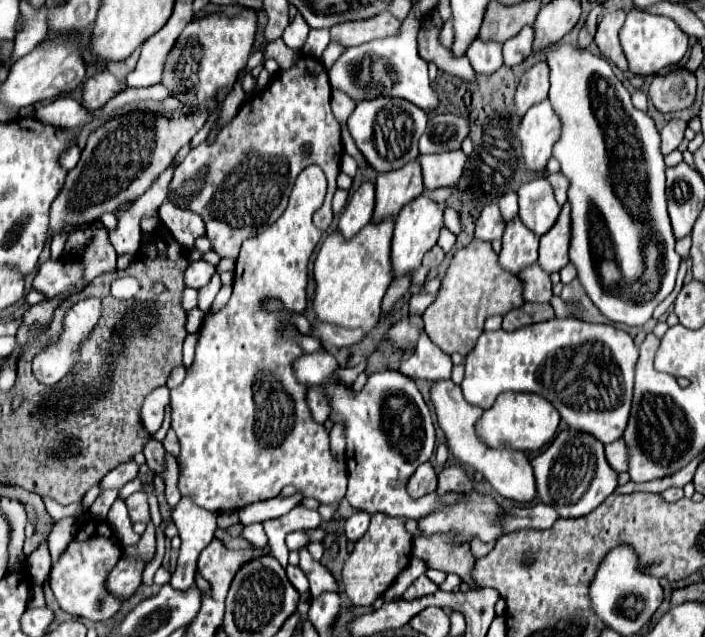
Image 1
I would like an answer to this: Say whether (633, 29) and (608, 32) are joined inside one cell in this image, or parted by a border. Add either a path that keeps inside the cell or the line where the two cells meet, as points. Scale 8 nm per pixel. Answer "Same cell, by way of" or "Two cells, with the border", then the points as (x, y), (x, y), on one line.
Two cells, with the border (627, 13), (625, 23), (623, 24), (623, 27), (620, 29), (619, 32), (619, 42), (621, 52), (623, 53), (625, 60), (627, 61), (628, 70)

